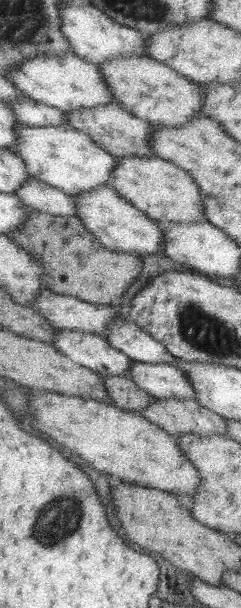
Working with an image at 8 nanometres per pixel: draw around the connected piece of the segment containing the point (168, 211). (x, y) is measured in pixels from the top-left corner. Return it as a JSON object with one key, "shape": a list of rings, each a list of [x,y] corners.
{"shape":[[[123,156],[119,157],[118,165],[113,171],[113,185],[127,200],[130,200],[139,210],[144,210],[147,216],[156,221],[168,222],[195,222],[196,220],[207,220],[204,203],[205,192],[201,190],[198,182],[184,168],[177,166],[171,161],[158,157]]]}

